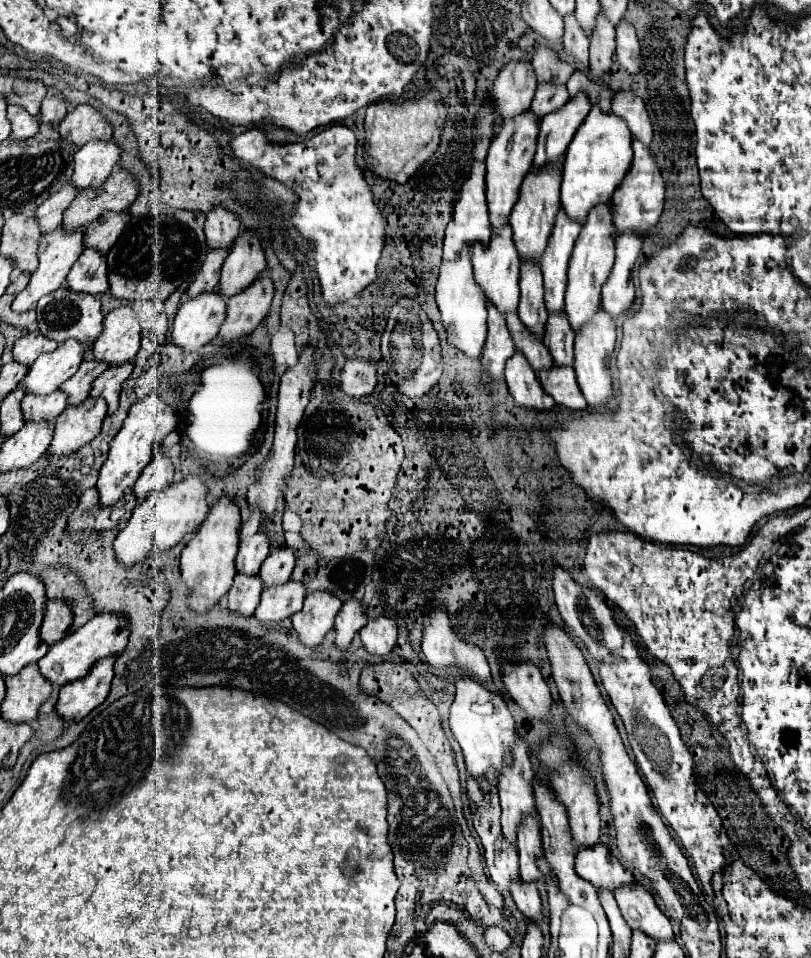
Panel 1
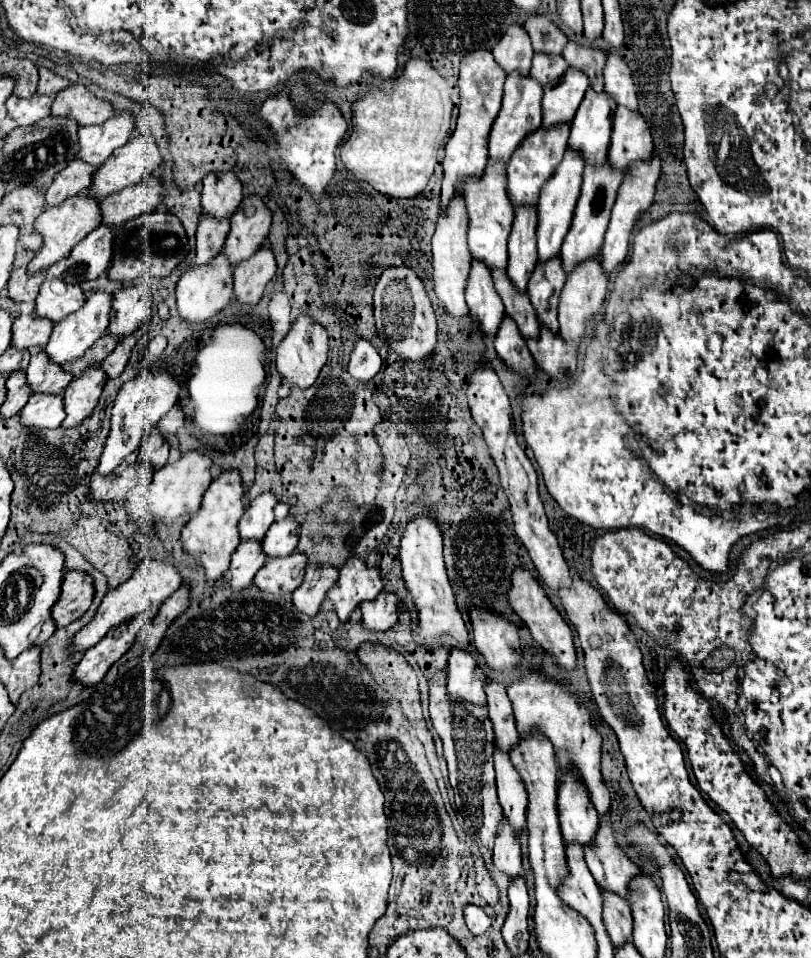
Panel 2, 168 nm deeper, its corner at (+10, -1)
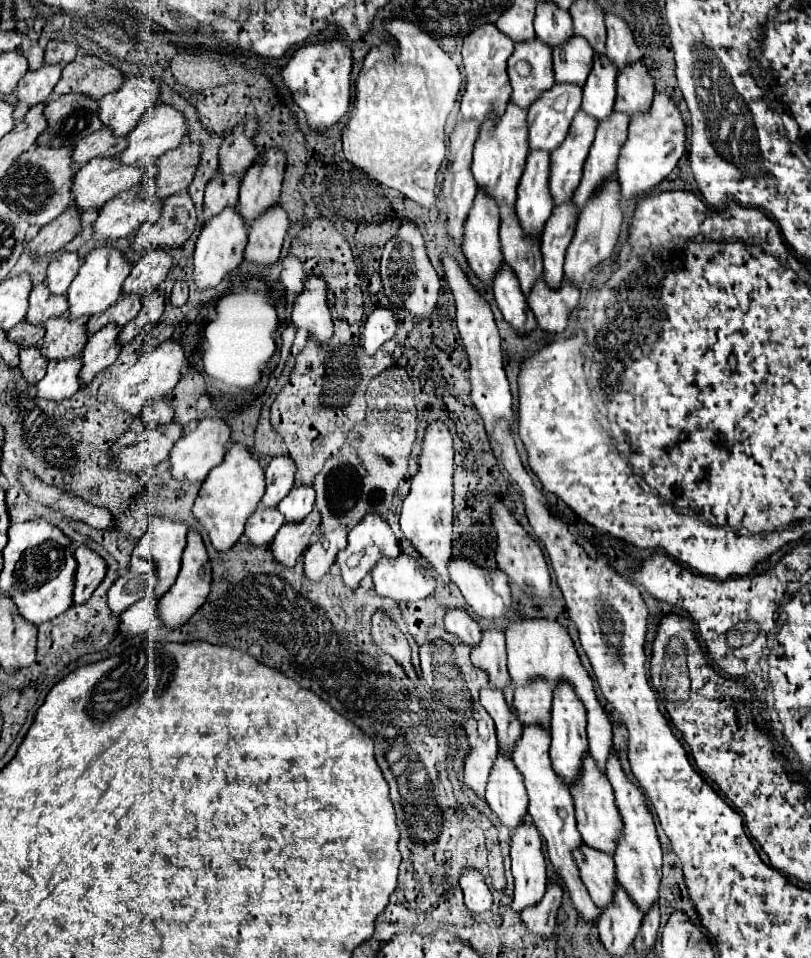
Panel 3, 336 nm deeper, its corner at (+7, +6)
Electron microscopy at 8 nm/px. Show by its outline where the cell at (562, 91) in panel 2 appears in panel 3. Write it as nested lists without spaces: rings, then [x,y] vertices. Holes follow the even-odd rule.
[[[571,36],[567,40],[567,46],[559,46],[559,50],[553,50],[553,62],[557,82],[583,86],[591,72],[593,50],[585,38]]]

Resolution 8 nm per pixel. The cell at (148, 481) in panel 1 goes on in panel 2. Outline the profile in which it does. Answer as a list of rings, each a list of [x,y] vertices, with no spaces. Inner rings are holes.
[[[150,427],[146,437],[142,439],[138,463],[150,463],[154,469],[160,469],[168,463],[168,449],[170,447],[162,433],[156,427]]]

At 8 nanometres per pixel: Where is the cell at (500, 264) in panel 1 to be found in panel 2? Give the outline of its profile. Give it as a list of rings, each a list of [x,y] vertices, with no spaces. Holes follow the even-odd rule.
[[[486,165],[486,173],[480,179],[472,179],[464,183],[462,195],[466,201],[466,211],[468,211],[468,249],[470,255],[478,261],[482,261],[490,271],[506,271],[506,241],[508,233],[512,229],[514,221],[514,211],[512,205],[506,197],[506,167],[504,165]]]

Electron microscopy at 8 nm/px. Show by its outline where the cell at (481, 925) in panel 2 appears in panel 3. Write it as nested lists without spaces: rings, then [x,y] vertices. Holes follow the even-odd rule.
[[[467,866],[459,876],[459,884],[465,894],[465,904],[469,910],[485,912],[491,908],[491,892],[485,884],[485,876],[479,870]]]

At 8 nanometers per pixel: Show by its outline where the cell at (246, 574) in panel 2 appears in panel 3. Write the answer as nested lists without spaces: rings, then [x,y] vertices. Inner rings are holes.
[[[255,510],[245,524],[245,540],[255,546],[271,544],[277,530],[283,526],[283,514],[279,510]]]

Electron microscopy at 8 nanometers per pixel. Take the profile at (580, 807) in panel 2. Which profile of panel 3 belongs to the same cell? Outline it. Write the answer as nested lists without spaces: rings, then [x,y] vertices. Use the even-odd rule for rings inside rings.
[[[559,682],[553,690],[553,706],[551,706],[551,762],[555,772],[565,780],[565,784],[571,784],[581,768],[583,756],[587,754],[587,712],[583,710],[583,702],[579,702],[579,696],[571,686],[565,682]]]

